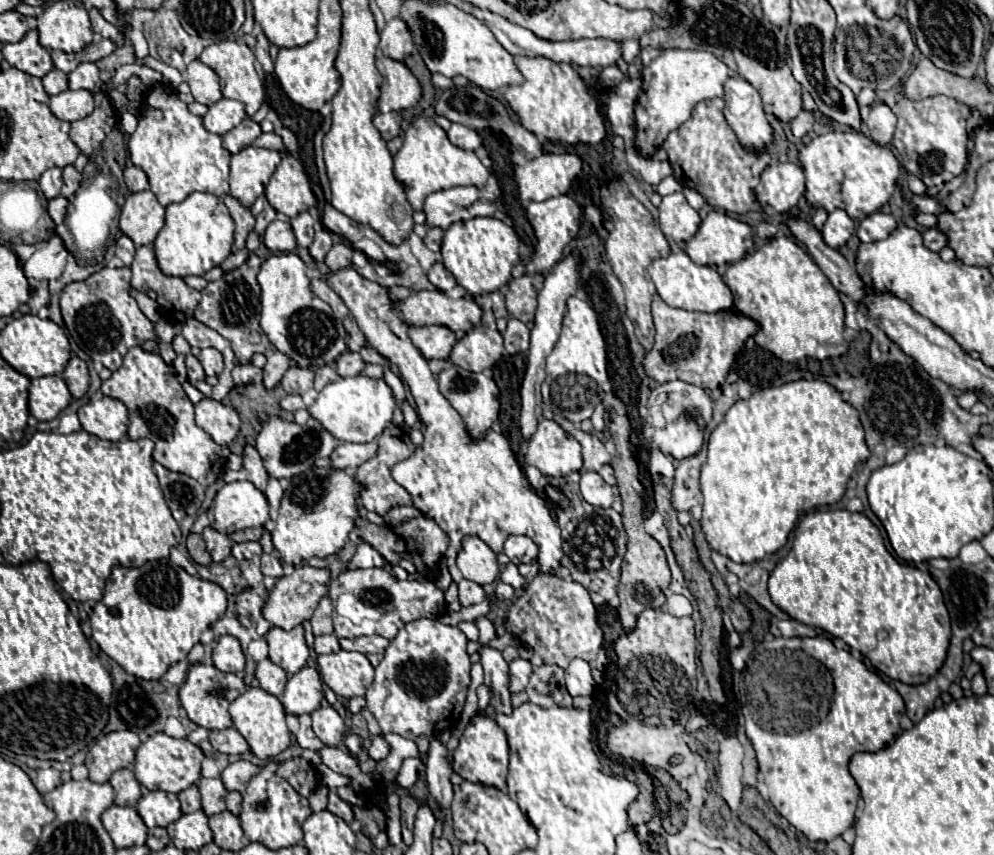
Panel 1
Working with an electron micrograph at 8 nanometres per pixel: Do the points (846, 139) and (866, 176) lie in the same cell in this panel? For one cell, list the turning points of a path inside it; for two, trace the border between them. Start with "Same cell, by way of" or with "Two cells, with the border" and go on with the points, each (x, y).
Same cell, by way of (854, 155)

